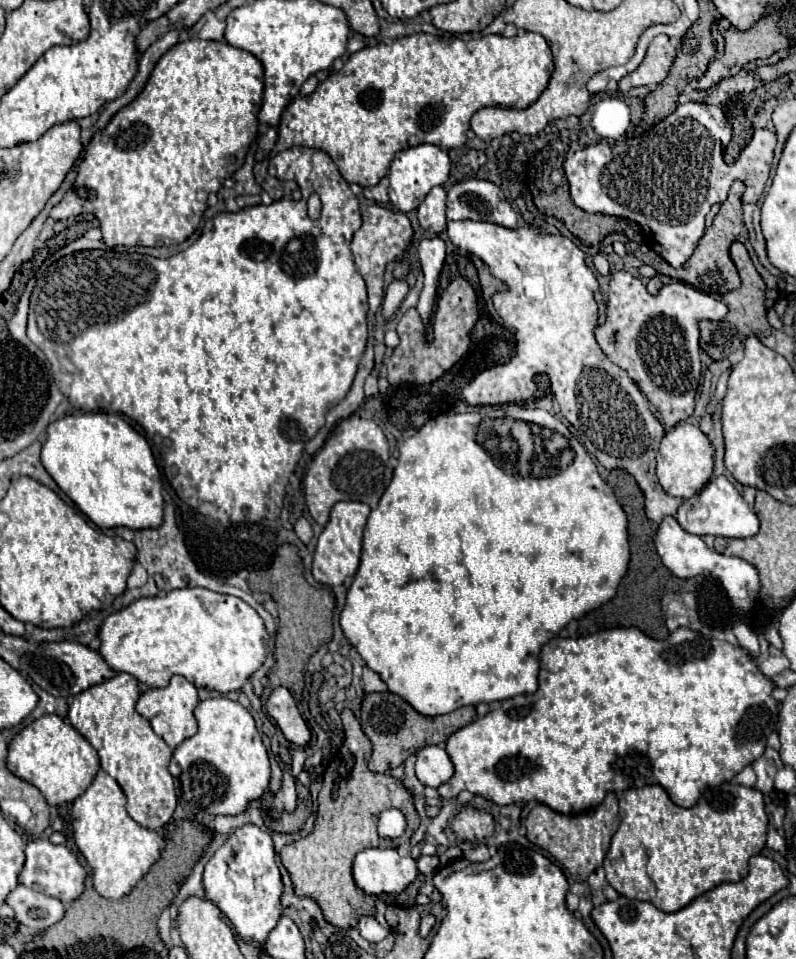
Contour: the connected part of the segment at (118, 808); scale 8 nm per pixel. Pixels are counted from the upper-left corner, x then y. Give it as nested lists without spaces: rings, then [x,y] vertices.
[[[100,770],[86,792],[72,802],[70,814],[74,842],[86,864],[92,868],[94,890],[104,898],[126,896],[160,856],[160,848],[164,844],[162,836],[142,828],[126,814],[124,792],[104,770]]]

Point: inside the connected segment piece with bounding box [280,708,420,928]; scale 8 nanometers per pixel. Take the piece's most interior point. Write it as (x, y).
(320, 865)

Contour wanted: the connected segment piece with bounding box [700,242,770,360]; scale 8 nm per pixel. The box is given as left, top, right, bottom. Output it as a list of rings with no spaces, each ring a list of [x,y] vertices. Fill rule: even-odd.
[[[734,242],[730,246],[730,258],[734,260],[738,274],[742,276],[742,284],[740,288],[728,292],[722,296],[722,302],[728,306],[728,314],[724,316],[724,320],[716,322],[716,328],[708,328],[708,322],[700,322],[700,348],[712,358],[712,360],[724,360],[728,358],[728,354],[732,354],[734,350],[738,350],[742,346],[742,338],[746,338],[748,334],[756,334],[758,338],[766,338],[770,334],[770,324],[766,320],[766,308],[764,308],[764,290],[766,284],[760,278],[760,274],[756,272],[744,244]]]

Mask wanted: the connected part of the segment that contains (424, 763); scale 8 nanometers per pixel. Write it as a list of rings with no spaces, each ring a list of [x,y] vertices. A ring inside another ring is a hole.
[[[424,746],[416,754],[416,776],[424,786],[438,788],[448,782],[454,772],[454,764],[448,758],[444,746]]]

